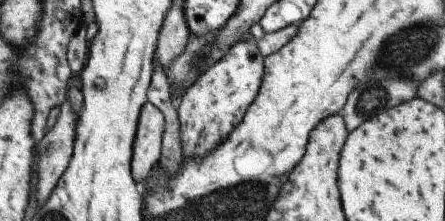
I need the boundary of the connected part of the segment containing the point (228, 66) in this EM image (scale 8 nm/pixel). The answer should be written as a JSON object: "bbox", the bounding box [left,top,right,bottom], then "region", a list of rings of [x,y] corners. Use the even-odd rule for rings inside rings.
{"bbox":[175,37,264,160],"region":[[[252,37],[238,41],[218,62],[199,73],[196,80],[182,92],[175,104],[182,154],[186,156],[182,160],[188,160],[192,154],[210,154],[210,150],[218,142],[222,142],[226,132],[230,132],[232,126],[238,124],[244,110],[258,92],[260,78],[264,74],[262,60]]]}

